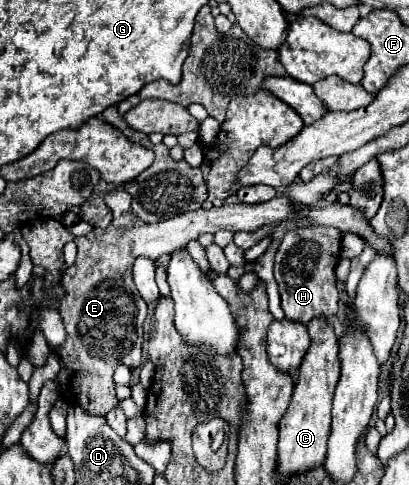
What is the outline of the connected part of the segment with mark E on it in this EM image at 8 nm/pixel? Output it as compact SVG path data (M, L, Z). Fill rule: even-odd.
M122 189L108 191L104 197L106 205L112 209L114 219L108 229L92 229L92 233L84 237L74 237L78 247L78 255L72 267L60 279L60 287L64 289L66 297L60 301L60 315L66 329L66 341L54 347L54 353L60 357L60 373L56 377L60 385L60 397L72 405L80 405L86 413L98 415L98 409L112 409L112 401L116 399L116 385L112 381L114 369L124 363L130 369L140 365L142 357L142 325L146 319L146 303L140 299L140 293L132 281L132 265L138 257L158 259L170 251L186 247L188 241L198 239L202 233L216 233L220 229L228 231L252 231L262 227L264 223L276 221L290 221L294 213L316 221L320 225L336 227L342 233L358 233L366 239L376 251L384 251L392 255L392 247L384 243L370 227L368 219L360 215L354 207L348 205L328 205L322 209L308 209L308 207L292 207L288 199L274 197L270 201L258 205L244 205L244 203L230 203L222 207L198 209L188 211L184 215L172 217L160 223L144 223L136 219L130 209L130 195Z

